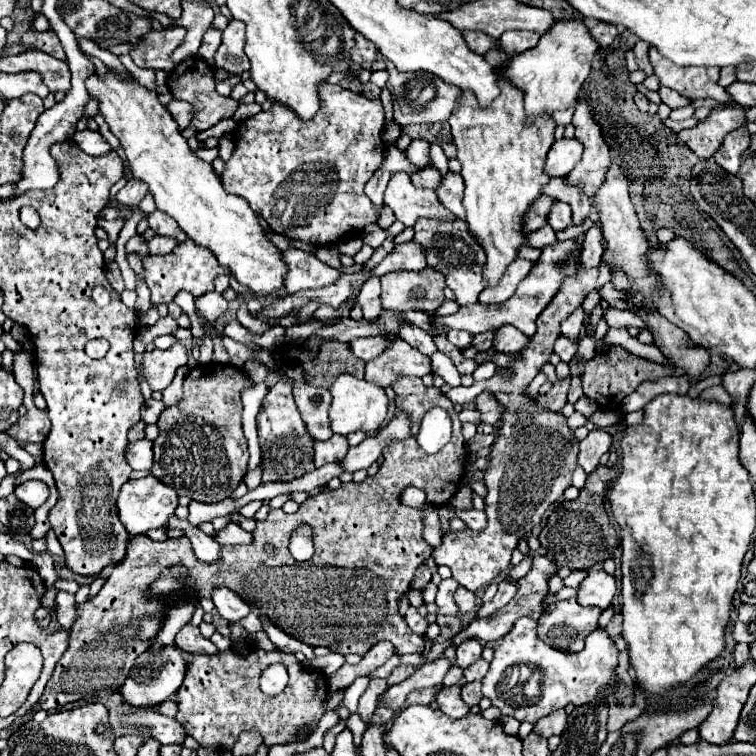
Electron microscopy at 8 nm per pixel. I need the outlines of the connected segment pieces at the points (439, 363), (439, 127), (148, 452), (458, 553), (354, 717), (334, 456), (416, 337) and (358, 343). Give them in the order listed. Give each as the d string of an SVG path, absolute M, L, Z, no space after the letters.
M437 351L437 355L431 357L431 373L433 375L441 375L451 387L457 387L461 383L459 381L459 371L451 363L451 359L447 355L439 353L439 351Z
M447 123L409 125L409 127L401 127L401 131L407 133L411 139L425 139L429 143L437 143L443 147L447 157L455 157L455 147L453 147L453 139L451 139Z
M147 439L129 443L125 457L133 469L151 471L151 467L153 467L153 449L151 449L151 443Z
M579 269L577 279L569 279L555 295L551 305L539 315L533 341L521 351L521 361L515 361L509 367L513 371L513 379L505 381L499 373L495 373L487 381L487 387L483 383L483 389L493 391L505 405L505 413L499 421L499 439L491 447L491 463L485 469L483 477L483 483L487 487L485 513L489 525L483 531L449 531L443 535L441 545L433 549L433 559L437 561L437 565L447 565L453 573L453 579L469 591L485 587L495 577L507 571L507 567L511 565L511 551L517 547L519 539L527 537L523 533L529 533L535 525L539 525L545 509L555 503L571 485L571 473L577 465L579 441L575 441L575 435L561 413L539 407L533 399L525 397L523 391L525 385L539 373L541 365L549 361L553 343L561 335L561 329L559 325L553 325L553 319L567 319L573 309L583 303L585 295L595 289L597 277L599 269Z
M351 713L346 720L346 726L351 729L353 733L354 744L357 748L360 748L363 734L367 730L368 726L363 722L357 713Z
M333 435L327 441L315 441L313 449L315 449L315 467L319 469L327 463L341 461L347 455L349 445L347 445L347 439L343 435Z
M403 325L403 327L399 329L399 335L401 335L403 341L409 341L413 347L417 347L417 349L419 349L423 355L427 355L427 357L431 357L431 355L437 351L437 347L435 347L431 335L425 333L425 331L419 329L419 327Z
M377 335L377 337L363 337L363 339L353 339L349 341L353 353L363 359L363 361L369 361L373 357L379 355L381 349L389 347L389 343L393 341L395 337L385 337L385 335Z

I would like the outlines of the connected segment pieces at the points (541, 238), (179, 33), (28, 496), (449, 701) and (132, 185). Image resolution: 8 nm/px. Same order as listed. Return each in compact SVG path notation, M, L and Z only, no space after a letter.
M545 225L545 227L541 227L541 229L537 229L537 231L533 233L533 245L539 247L539 249L543 249L545 245L551 245L551 243L555 243L555 241L557 241L555 231L553 231L549 225Z
M173 27L173 29L163 29L163 31L149 31L145 35L143 45L131 51L131 57L135 65L139 67L149 67L149 69L163 69L163 71L173 71L175 63L171 59L171 53L183 43L187 35L185 27Z
M31 481L31 485L33 487L15 487L15 495L31 509L37 509L47 501L49 487L43 487L41 481Z
M443 687L437 695L435 695L435 703L439 705L439 709L449 715L451 719L459 719L461 715L469 713L469 707L461 701L459 697L459 687Z
M129 179L127 185L117 193L117 201L125 207L135 207L145 195L147 195L145 183L141 183L139 179Z

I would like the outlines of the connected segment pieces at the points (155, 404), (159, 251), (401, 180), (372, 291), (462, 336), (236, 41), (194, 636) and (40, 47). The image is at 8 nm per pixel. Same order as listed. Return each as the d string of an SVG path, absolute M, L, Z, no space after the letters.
M149 399L149 401L145 401L145 405L143 405L141 419L143 419L145 423L155 423L155 421L157 421L157 417L161 415L161 411L163 411L163 409L165 409L165 403L163 403L163 401Z
M155 235L147 247L149 247L149 255L169 255L169 251L173 251L177 245L175 239L169 239L169 237L159 237Z
M395 173L385 189L385 205L393 209L395 217L405 225L413 227L419 219L453 219L453 213L449 213L439 201L433 189L419 189L411 183L411 177L407 173Z
M369 277L357 297L357 301L363 307L365 319L377 319L377 315L381 313L381 301L379 301L379 293L381 293L381 285L379 285L379 277Z
M449 331L447 335L449 343L453 343L457 349L465 349L473 343L473 335L469 335L467 331Z
M231 19L227 29L223 31L223 43L215 53L215 65L235 75L249 71L249 59L243 53L243 47L245 47L245 25L241 21Z
M185 625L185 627L177 633L175 645L181 647L183 651L199 653L199 655L215 655L215 653L219 653L219 649L217 649L209 639L205 639L205 637L199 633L199 627L193 627L193 625Z
M25 31L21 37L21 43L27 47L33 47L37 51L45 51L49 55L53 55L55 59L65 61L65 51L61 47L61 41L57 39L57 35L53 31L45 31L45 33L37 33L37 31Z

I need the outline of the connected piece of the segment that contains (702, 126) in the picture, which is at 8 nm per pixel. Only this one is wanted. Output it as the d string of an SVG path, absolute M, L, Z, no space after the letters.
M741 107L733 109L713 109L707 119L699 121L691 129L683 129L677 133L677 137L699 157L709 159L713 153L721 147L723 137L731 133L733 129L745 125L745 111Z

